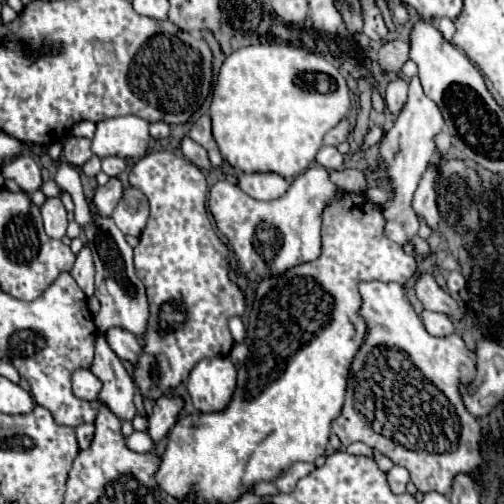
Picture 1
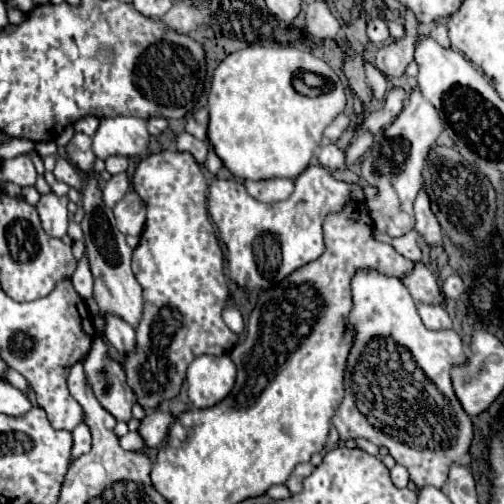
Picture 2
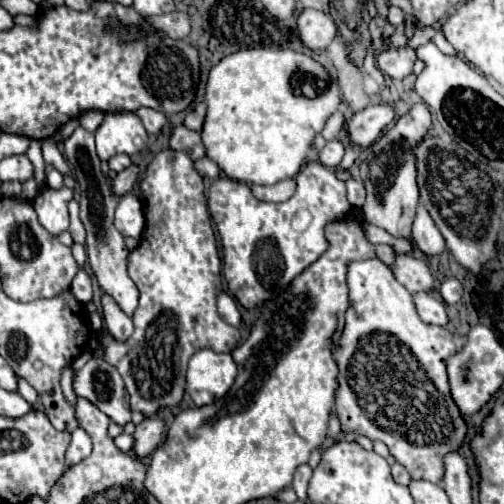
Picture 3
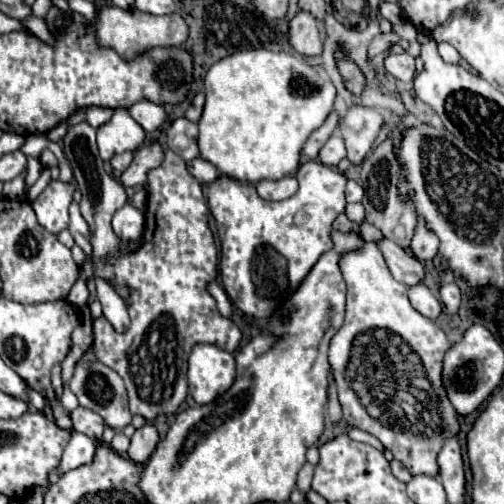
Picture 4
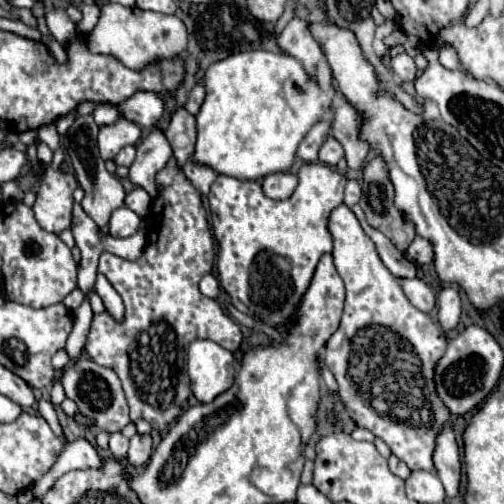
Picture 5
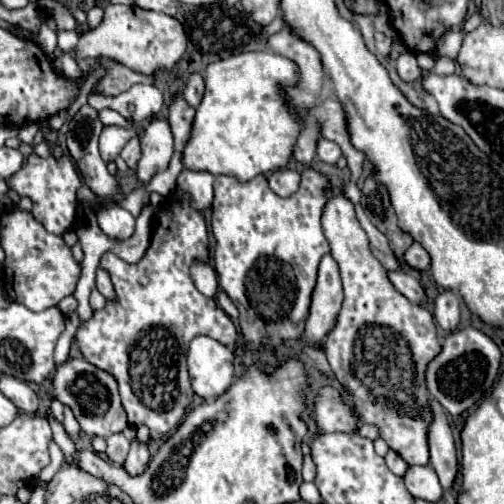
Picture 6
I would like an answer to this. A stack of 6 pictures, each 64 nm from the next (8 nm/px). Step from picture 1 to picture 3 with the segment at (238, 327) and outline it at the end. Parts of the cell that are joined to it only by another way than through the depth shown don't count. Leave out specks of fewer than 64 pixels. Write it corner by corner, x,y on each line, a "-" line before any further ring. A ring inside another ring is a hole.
220,294
220,296
218,296
218,312
220,312
222,320
228,322
230,326
234,326
234,328
240,326
240,322
242,322
240,312
238,312
238,308
236,308
236,302
234,302
228,294

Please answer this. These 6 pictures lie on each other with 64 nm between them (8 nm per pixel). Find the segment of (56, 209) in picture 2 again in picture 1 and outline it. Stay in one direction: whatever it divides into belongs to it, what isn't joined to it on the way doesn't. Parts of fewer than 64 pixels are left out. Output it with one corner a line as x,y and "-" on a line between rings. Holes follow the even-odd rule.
48,198
46,204
40,208
44,218
44,228
50,238
62,238
66,234
66,208
60,198

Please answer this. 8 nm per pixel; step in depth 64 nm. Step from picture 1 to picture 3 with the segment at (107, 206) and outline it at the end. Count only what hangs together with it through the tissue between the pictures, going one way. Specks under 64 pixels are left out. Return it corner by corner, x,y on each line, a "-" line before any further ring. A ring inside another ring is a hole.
128,166
126,170
118,172
116,178
110,182
110,190
112,190
112,194
114,194
114,196
124,196
124,194
128,194
128,192
132,190
132,186
136,184
138,174
140,174
138,166

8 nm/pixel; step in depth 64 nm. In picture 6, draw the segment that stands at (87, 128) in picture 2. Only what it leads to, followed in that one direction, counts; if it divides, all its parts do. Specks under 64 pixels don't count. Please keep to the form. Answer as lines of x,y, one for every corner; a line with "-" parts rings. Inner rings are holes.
102,110
100,112
100,122
104,122
104,124
114,124
114,126
130,126
132,122
130,120
126,120
124,116
120,116
118,112
112,112
112,110

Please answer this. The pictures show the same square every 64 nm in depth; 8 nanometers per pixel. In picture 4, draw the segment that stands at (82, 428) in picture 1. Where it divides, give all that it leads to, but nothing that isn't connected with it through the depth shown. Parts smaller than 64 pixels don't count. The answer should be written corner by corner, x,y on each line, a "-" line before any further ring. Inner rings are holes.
72,432
72,440
68,442
66,450
64,450
64,456
62,456
62,462
58,466
58,472
52,472
50,474
50,484
54,484
60,476
60,472
68,472
72,468
78,468
82,464
88,464
92,458
94,458
94,442
86,436
86,434
80,434
80,432

